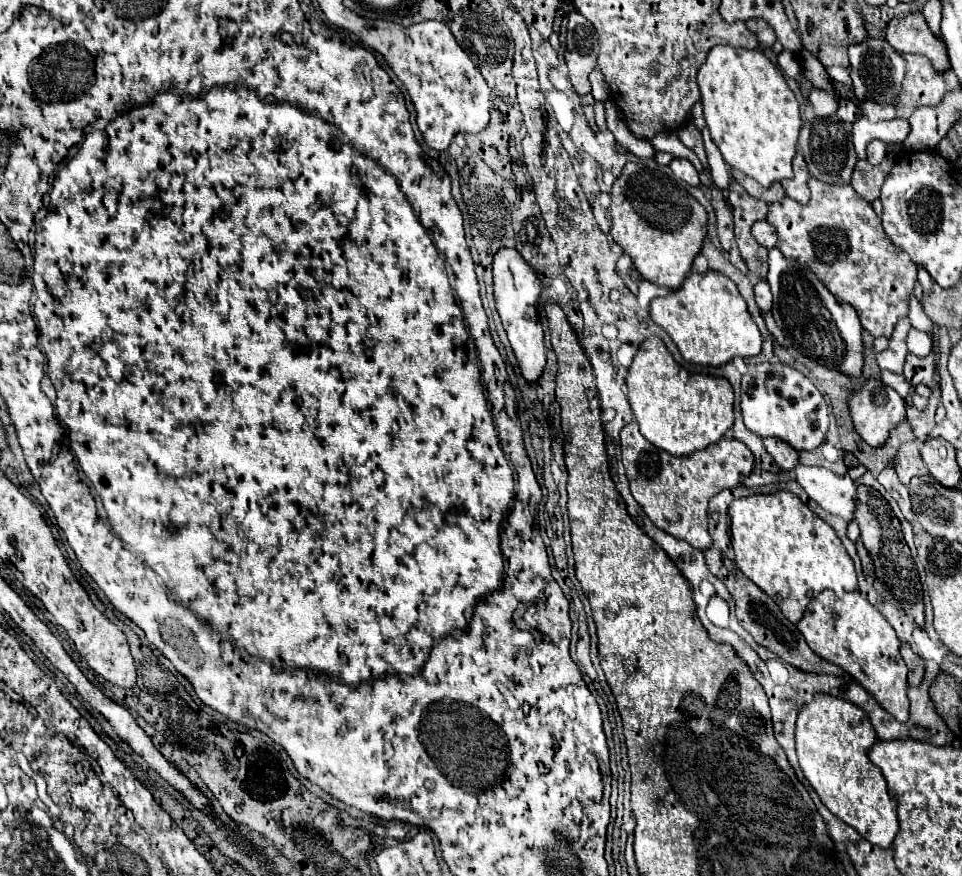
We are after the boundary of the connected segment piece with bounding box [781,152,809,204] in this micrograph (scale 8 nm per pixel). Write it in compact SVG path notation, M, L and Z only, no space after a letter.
M799 152L793 158L793 172L795 172L795 176L791 180L783 180L781 184L789 198L797 200L799 204L807 204L807 200L809 200L809 186L807 186L809 172L807 172L807 164Z

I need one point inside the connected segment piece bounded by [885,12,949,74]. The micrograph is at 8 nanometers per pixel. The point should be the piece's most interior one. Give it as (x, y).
(910, 34)

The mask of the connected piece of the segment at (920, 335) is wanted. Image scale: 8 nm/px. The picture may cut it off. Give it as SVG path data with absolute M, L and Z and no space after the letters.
M911 328L909 334L907 334L907 348L915 356L929 356L933 344L931 344L931 338L929 338L927 332Z

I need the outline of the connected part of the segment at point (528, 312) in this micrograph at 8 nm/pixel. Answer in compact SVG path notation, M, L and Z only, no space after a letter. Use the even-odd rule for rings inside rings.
M501 248L493 260L493 282L495 282L495 302L501 322L505 326L509 344L517 358L523 378L529 384L537 384L545 370L545 344L543 344L543 326L537 314L537 296L541 292L539 276L533 268L521 258L521 254L513 248Z

